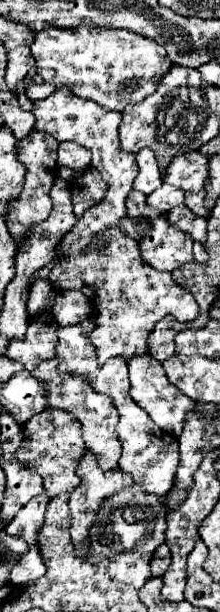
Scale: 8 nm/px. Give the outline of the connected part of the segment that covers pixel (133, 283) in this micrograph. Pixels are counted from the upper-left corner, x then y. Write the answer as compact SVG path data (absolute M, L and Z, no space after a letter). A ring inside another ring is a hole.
M54 91L50 97L34 101L34 117L36 129L52 135L62 141L76 141L92 151L92 167L96 167L102 179L108 185L108 191L100 203L86 209L84 215L76 221L76 225L60 239L56 245L56 265L50 271L50 281L56 289L64 289L64 283L70 281L72 275L82 283L82 293L94 301L94 321L96 329L90 335L98 351L98 361L106 363L110 357L122 355L130 359L134 355L142 355L148 351L146 339L154 323L164 315L174 315L178 321L192 321L198 315L198 303L194 297L184 291L170 273L156 271L148 263L140 259L138 243L130 243L124 235L118 235L114 227L118 227L118 219L126 217L124 199L132 189L136 169L136 155L128 153L120 147L118 125L122 121L120 111L108 111L98 107L98 103L90 99L82 99L72 91ZM94 231L110 231L110 259L98 259L98 255L82 255L82 247L90 243L90 235Z

